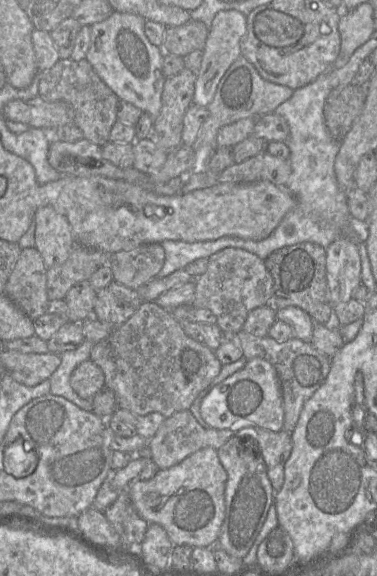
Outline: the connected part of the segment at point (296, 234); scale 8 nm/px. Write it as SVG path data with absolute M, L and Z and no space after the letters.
M326 71L313 82L294 90L292 96L273 112L283 117L290 129L286 144L290 150L288 161L291 175L285 189L296 200L295 207L283 217L274 231L258 241L232 236L198 242L163 241L160 244L165 251L165 262L157 278L164 278L197 259L209 258L225 248L241 248L265 260L271 253L284 247L312 242L326 249L336 239L353 235L349 230L353 219L349 213L346 193L340 189L334 171L341 141L333 139L324 124L324 103L331 91L329 71Z

